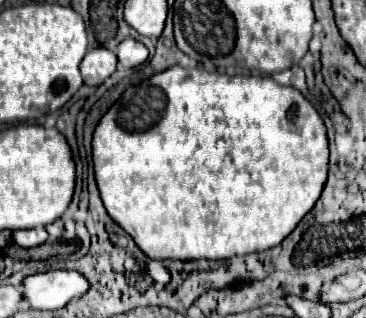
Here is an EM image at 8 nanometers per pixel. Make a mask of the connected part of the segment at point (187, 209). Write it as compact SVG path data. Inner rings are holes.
M171 66L159 74L153 74L149 80L129 86L121 98L101 116L93 132L93 170L97 188L109 216L135 240L135 244L153 260L175 258L175 260L221 260L233 258L249 252L261 252L273 248L287 238L301 218L315 206L321 196L323 184L327 180L327 162L329 162L329 144L327 130L313 108L313 104L295 88L281 86L269 76L227 76L217 72L207 72L201 68L183 68Z

